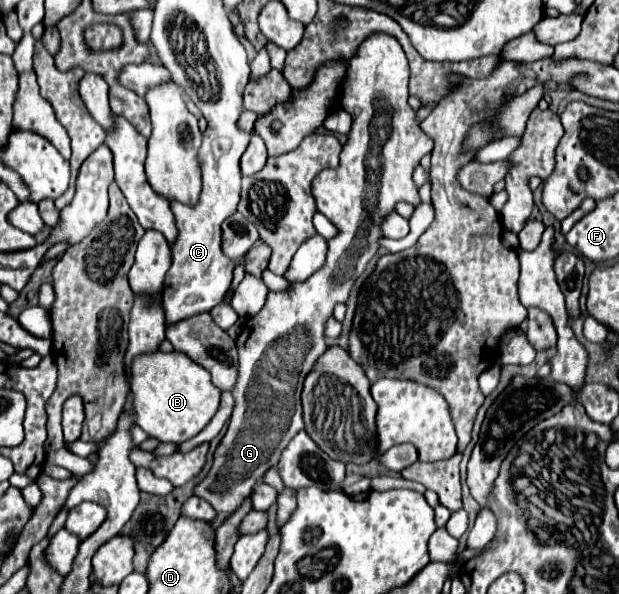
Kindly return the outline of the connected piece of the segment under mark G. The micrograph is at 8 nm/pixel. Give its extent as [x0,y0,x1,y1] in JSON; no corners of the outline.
[194,32,434,528]

